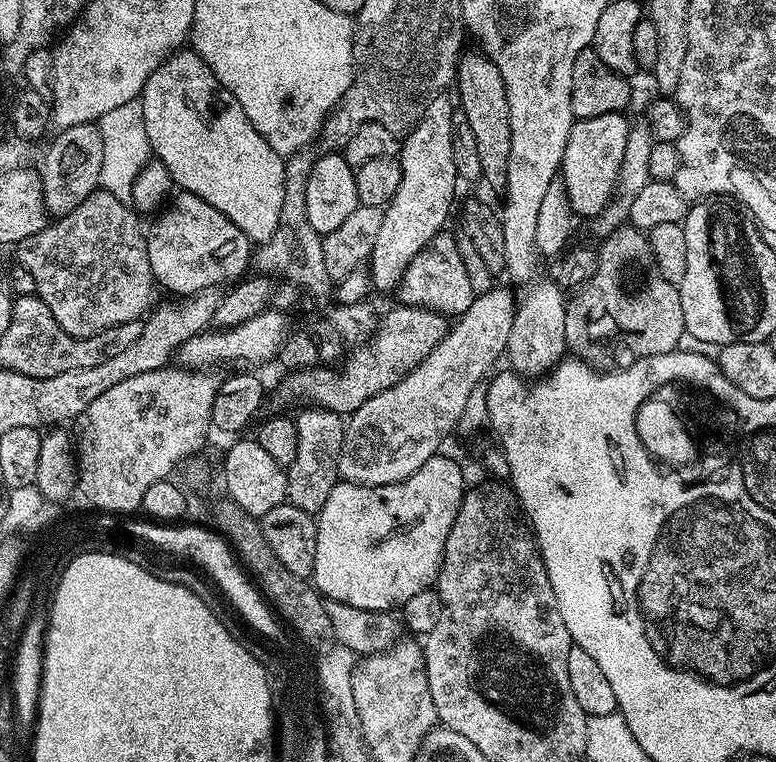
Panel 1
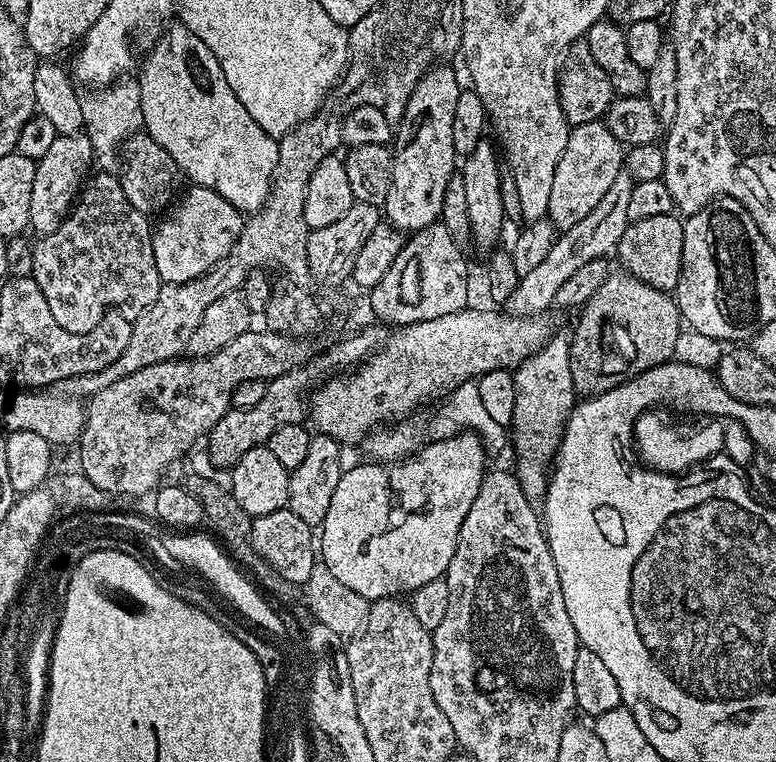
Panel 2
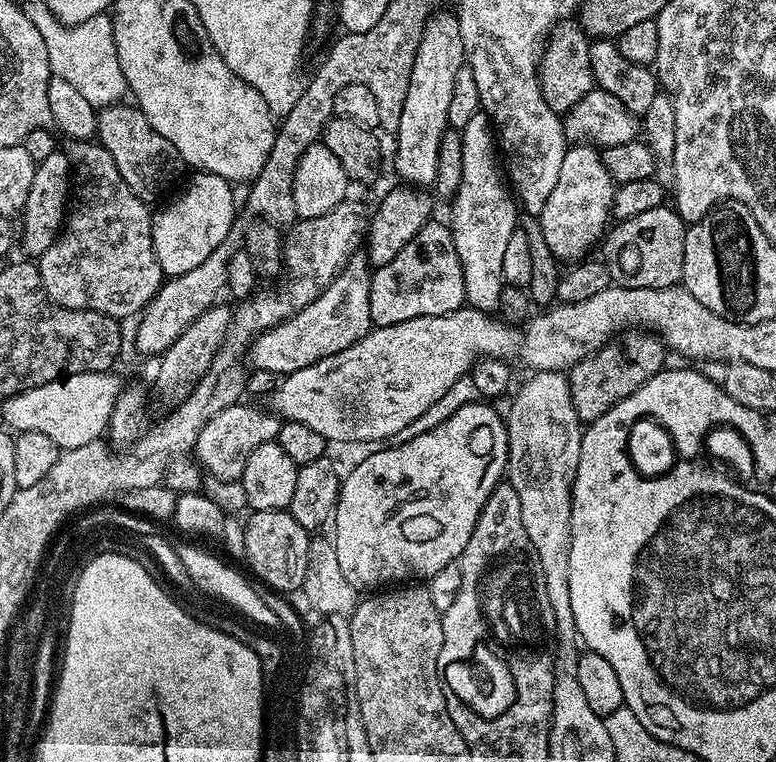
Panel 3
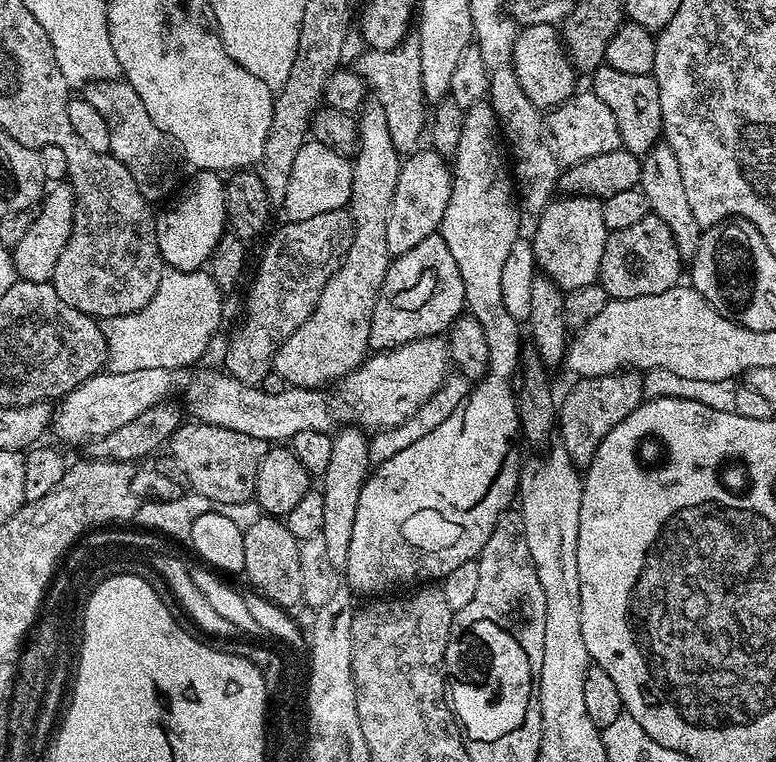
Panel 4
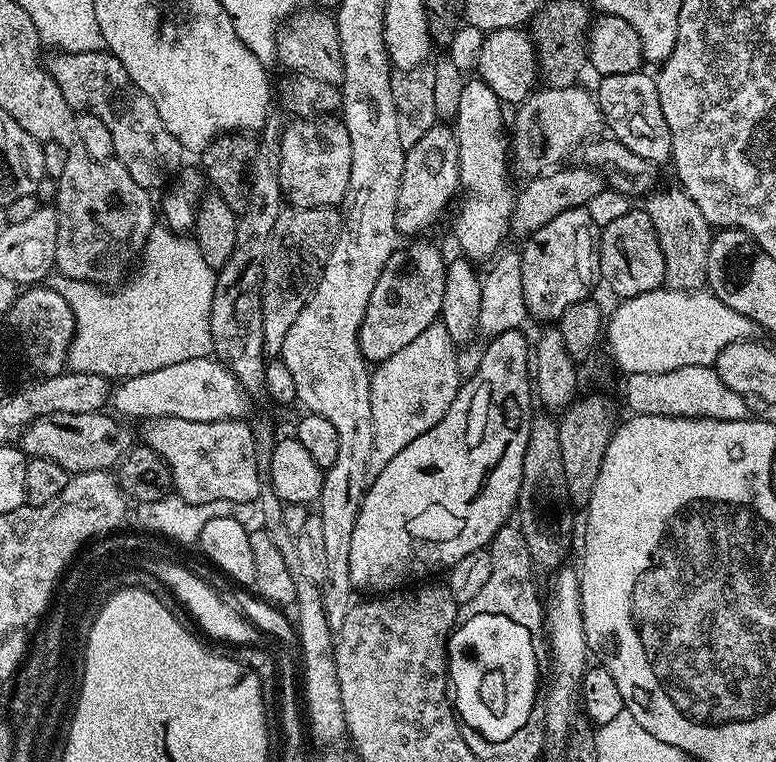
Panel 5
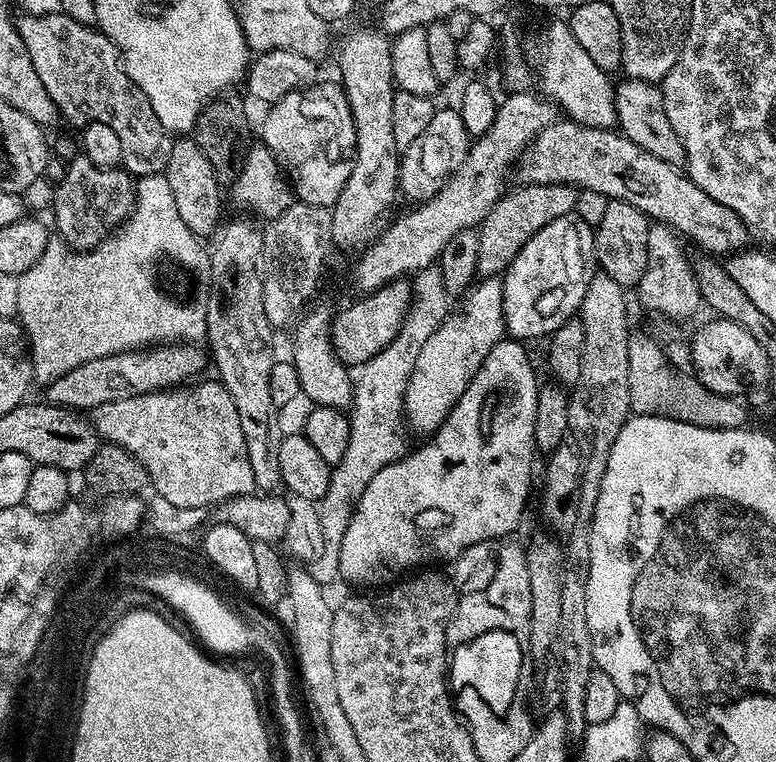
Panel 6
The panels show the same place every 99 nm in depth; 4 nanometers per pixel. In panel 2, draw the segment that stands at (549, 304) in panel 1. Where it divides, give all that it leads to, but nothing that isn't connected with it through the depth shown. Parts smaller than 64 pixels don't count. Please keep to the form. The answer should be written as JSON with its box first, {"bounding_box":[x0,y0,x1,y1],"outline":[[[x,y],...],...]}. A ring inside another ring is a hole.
{"bounding_box":[510,335,578,502],"outline":[[[553,335],[543,348],[539,348],[533,356],[527,356],[526,359],[524,359],[524,361],[522,361],[522,363],[514,369],[514,375],[512,377],[512,381],[514,382],[514,410],[512,411],[512,422],[510,425],[510,444],[514,449],[514,456],[516,452],[516,468],[514,467],[514,475],[516,477],[516,481],[520,484],[522,494],[526,494],[526,498],[533,502],[543,501],[544,491],[548,489],[550,469],[553,467],[556,459],[556,452],[560,449],[560,438],[564,434],[564,425],[568,423],[568,416],[578,403],[578,393],[576,387],[574,386],[574,382],[570,378],[570,354],[568,353],[569,343],[570,340],[567,335]]]}

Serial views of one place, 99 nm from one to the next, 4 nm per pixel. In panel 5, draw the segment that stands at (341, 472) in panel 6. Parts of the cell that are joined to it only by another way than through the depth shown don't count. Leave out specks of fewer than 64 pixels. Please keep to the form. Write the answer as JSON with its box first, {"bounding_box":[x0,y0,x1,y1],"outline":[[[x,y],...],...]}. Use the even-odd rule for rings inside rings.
{"bounding_box":[368,322,462,473],"outline":[[[437,322],[426,326],[426,330],[422,330],[422,334],[414,338],[414,342],[410,342],[410,346],[402,346],[398,354],[390,354],[390,358],[379,361],[371,369],[370,414],[374,422],[374,446],[370,450],[368,466],[373,473],[383,470],[386,462],[390,462],[390,458],[394,458],[398,450],[406,450],[406,446],[410,446],[414,438],[426,434],[426,430],[438,426],[438,422],[446,418],[446,410],[450,410],[462,387],[462,375],[460,376],[460,364],[456,361],[456,352],[457,345],[452,343],[446,326],[443,322]]]}

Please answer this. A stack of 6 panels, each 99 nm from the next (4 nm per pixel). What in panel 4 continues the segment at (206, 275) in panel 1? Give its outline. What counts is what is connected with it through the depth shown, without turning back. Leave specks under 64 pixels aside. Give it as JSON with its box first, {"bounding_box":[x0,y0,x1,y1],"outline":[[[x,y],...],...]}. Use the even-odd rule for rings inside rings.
{"bounding_box":[156,170,228,272],"outline":[[[200,170],[195,175],[188,193],[169,212],[156,216],[160,256],[169,269],[178,272],[201,271],[219,246],[228,224],[226,184],[221,173]]]}

